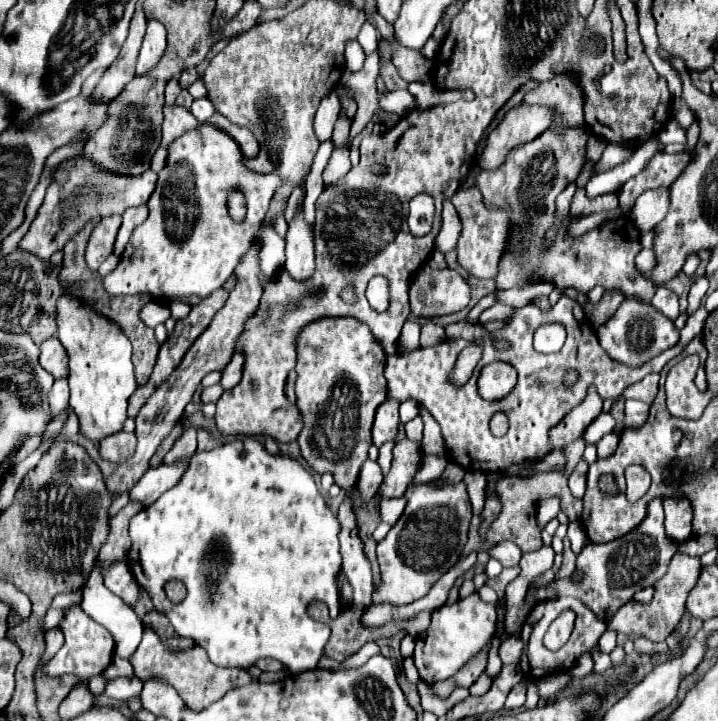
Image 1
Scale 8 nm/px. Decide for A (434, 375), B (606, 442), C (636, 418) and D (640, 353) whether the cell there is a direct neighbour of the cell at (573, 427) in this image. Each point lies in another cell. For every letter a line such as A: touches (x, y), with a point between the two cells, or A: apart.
A: touches (573, 409)
B: apart
C: apart
D: apart

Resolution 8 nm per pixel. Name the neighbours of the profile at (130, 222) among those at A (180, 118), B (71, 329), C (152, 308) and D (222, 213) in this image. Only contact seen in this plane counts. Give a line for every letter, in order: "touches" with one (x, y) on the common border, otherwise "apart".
A: apart
B: apart
C: apart
D: touches (135, 228)

